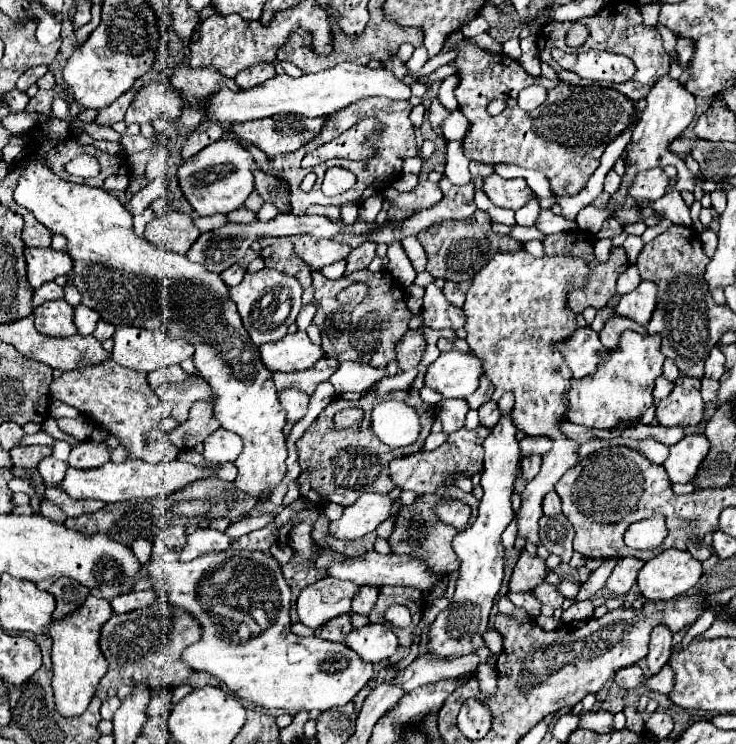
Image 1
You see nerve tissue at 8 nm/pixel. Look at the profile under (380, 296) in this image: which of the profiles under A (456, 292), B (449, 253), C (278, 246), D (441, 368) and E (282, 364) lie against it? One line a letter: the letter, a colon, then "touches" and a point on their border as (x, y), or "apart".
A: apart
B: apart
C: touches (311, 278)
D: apart
E: touches (322, 349)

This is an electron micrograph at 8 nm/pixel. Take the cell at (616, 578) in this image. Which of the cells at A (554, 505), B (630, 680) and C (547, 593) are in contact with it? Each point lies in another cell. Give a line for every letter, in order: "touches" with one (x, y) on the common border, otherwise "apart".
A: apart
B: apart
C: apart

